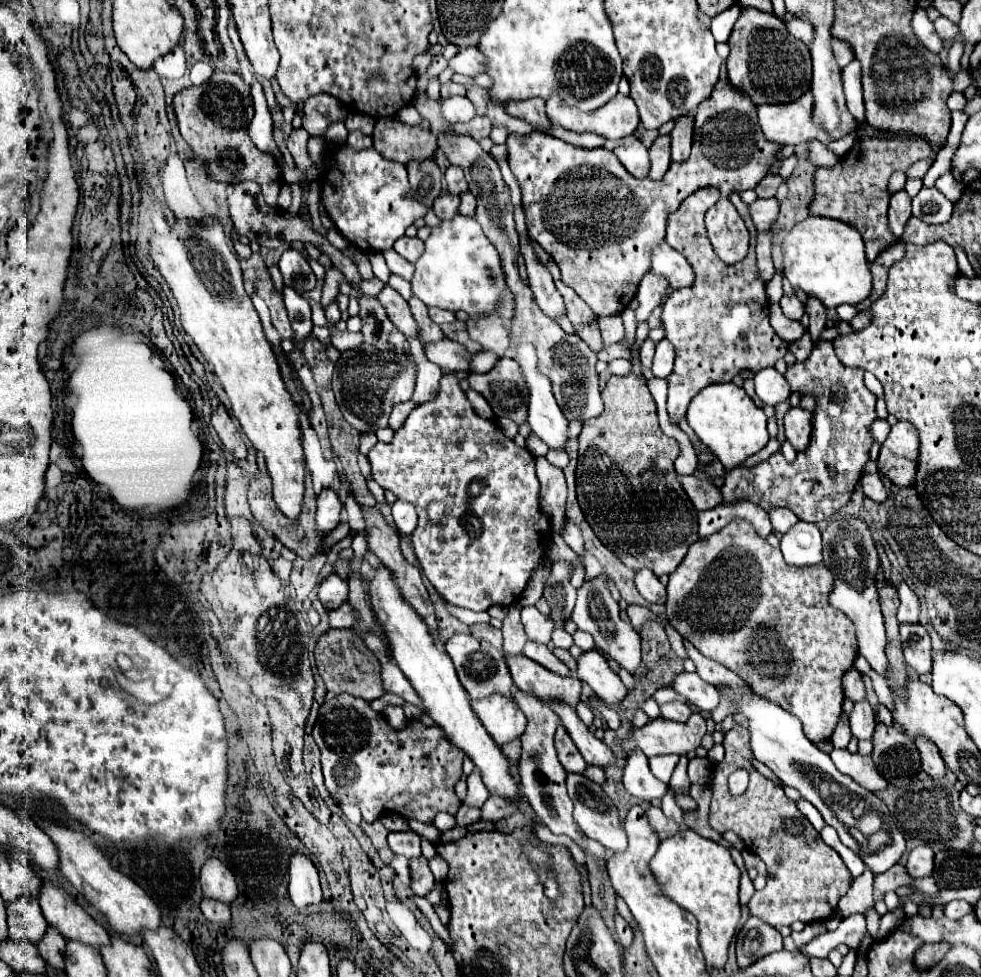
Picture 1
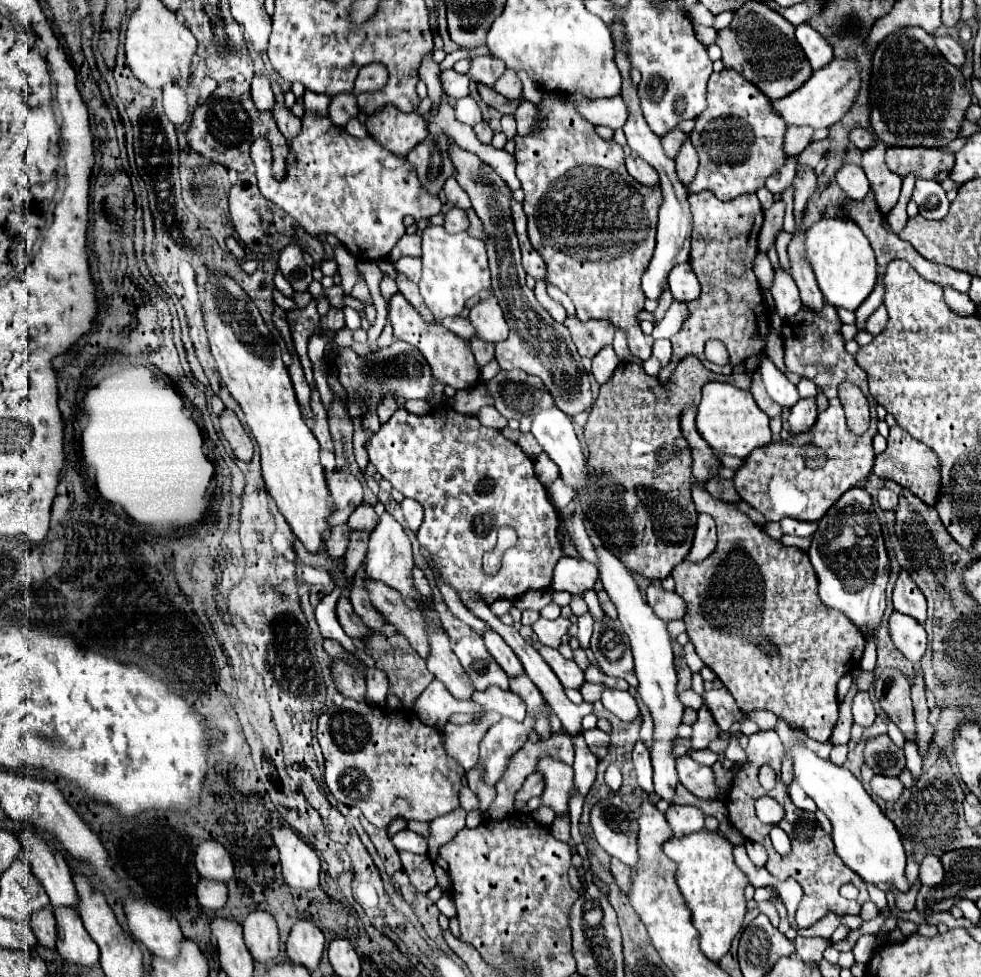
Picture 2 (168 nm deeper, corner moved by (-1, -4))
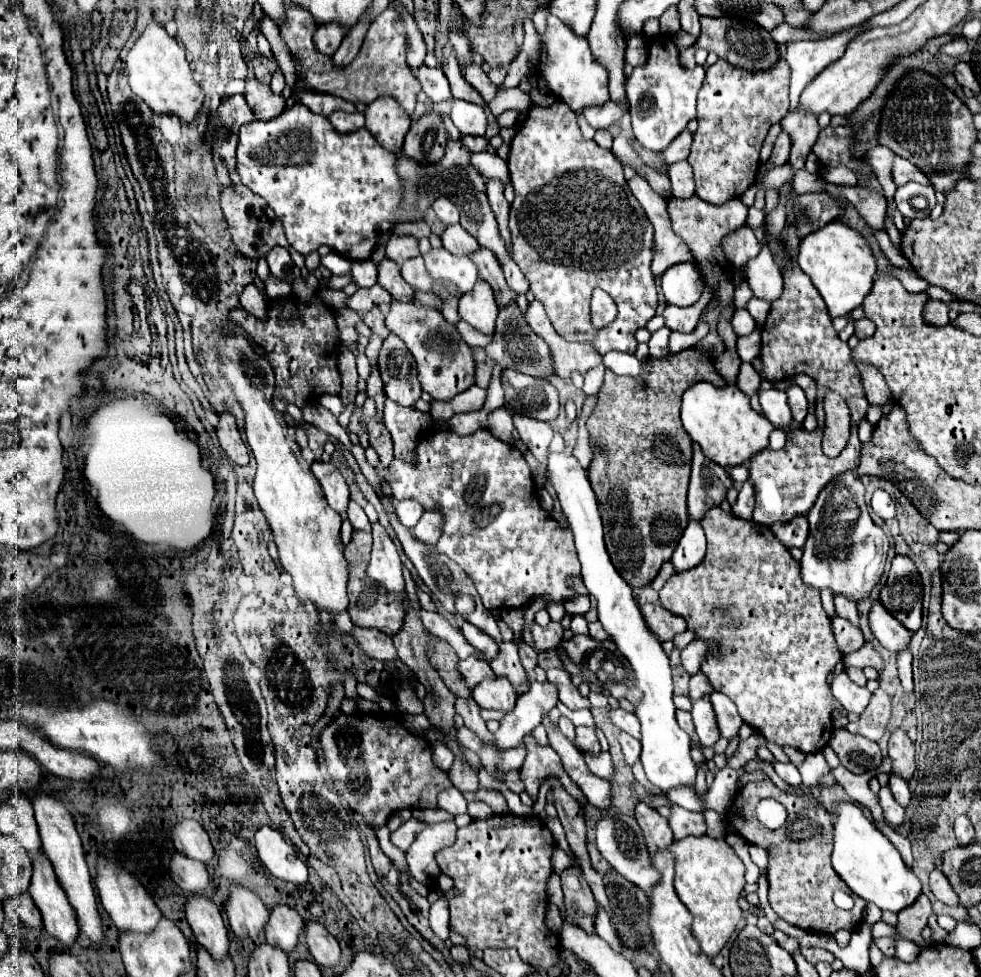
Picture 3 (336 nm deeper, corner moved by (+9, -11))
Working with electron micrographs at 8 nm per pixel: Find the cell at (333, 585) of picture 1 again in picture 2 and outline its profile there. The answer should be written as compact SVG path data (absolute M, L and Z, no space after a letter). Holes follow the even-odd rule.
M341 593L335 611L337 611L337 619L339 619L343 631L351 639L361 639L361 637L365 637L365 633L369 633L369 629L365 629L365 625L361 625L359 617L353 613L351 601L349 601L349 595L347 593Z

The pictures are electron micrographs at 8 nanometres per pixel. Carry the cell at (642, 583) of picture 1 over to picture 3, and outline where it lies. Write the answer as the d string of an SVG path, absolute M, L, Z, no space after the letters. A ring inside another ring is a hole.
M643 604L641 606L641 614L643 620L647 624L647 628L661 640L673 640L675 634L681 634L687 630L687 624L683 618L671 614L669 610L665 610L663 606L655 606L655 604Z

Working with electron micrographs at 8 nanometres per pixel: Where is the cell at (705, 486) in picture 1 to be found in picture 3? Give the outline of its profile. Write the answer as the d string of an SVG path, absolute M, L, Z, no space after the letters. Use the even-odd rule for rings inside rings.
M711 508L701 520L701 526L707 534L707 554L699 566L677 572L667 580L659 592L661 606L685 618L687 628L693 630L697 638L719 646L721 654L707 656L701 664L701 672L715 690L737 704L745 724L761 730L767 740L781 746L791 746L805 754L821 752L833 734L831 712L839 706L827 684L827 674L843 656L831 632L831 620L821 606L819 590L803 584L799 562L775 540L769 526L741 520L721 508Z

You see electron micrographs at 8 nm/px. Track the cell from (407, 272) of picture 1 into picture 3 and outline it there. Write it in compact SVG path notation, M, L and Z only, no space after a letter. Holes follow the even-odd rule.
M417 256L417 258L407 260L407 262L401 266L401 274L403 274L405 282L407 282L411 288L415 288L415 290L425 290L425 292L431 290L431 276L427 274L423 256Z

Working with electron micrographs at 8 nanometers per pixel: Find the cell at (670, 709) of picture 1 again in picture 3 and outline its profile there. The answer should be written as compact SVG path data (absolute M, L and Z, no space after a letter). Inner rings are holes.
M677 710L677 722L681 724L681 728L691 736L693 742L697 742L697 734L695 734L695 728L693 728L693 722L691 722L691 714L689 712L683 712L683 710Z

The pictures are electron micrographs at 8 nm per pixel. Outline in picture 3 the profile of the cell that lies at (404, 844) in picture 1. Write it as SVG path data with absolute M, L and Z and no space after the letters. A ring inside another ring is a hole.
M409 818L401 828L397 828L393 834L391 834L391 842L401 848L403 852L407 852L407 848L411 846L411 842L415 840L415 836L425 828L427 824L425 822L419 822L417 818Z

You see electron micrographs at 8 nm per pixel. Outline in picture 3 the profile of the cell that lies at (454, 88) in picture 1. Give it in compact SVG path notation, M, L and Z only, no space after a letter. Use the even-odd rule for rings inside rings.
M421 66L421 68L415 72L415 76L417 76L417 80L421 82L423 92L425 92L433 102L443 102L443 100L449 100L449 98L451 98L449 84L447 84L447 78L443 76L443 70L441 70L441 68Z

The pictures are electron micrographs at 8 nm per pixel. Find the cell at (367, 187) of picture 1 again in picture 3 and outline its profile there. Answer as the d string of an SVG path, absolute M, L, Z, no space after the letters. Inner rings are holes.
M299 102L285 108L273 120L253 120L241 128L235 170L241 184L265 198L275 210L289 244L303 256L325 244L349 260L367 260L379 242L381 222L397 222L413 216L413 212L399 208L403 186L395 172L395 154L383 148L367 128L341 134L325 116L313 114Z

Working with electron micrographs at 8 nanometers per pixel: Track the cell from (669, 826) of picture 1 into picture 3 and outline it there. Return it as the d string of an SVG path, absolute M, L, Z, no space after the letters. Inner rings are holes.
M675 804L671 806L669 824L673 828L675 840L683 840L687 836L703 836L707 832L705 818L701 812L689 812L689 810L683 810L681 806L675 806Z

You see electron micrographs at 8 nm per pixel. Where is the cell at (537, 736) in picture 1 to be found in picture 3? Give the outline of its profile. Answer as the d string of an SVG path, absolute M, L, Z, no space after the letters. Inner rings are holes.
M501 642L499 644L499 652L491 660L491 668L497 676L507 678L515 690L527 680L527 674L519 662L519 648L513 642Z

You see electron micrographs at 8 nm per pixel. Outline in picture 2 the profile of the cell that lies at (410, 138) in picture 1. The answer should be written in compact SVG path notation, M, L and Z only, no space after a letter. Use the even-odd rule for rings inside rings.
M385 107L385 111L369 117L365 127L381 147L401 157L405 157L429 135L423 117L417 113L397 113L393 107Z

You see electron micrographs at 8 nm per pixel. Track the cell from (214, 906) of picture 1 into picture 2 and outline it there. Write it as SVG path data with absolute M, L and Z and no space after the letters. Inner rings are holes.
M199 879L197 883L199 905L207 911L219 911L227 903L227 885Z

